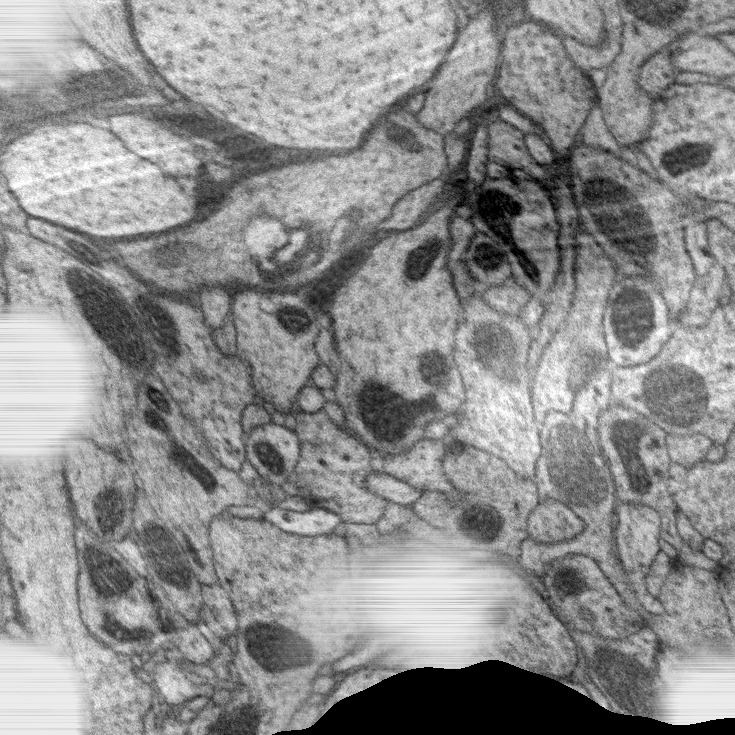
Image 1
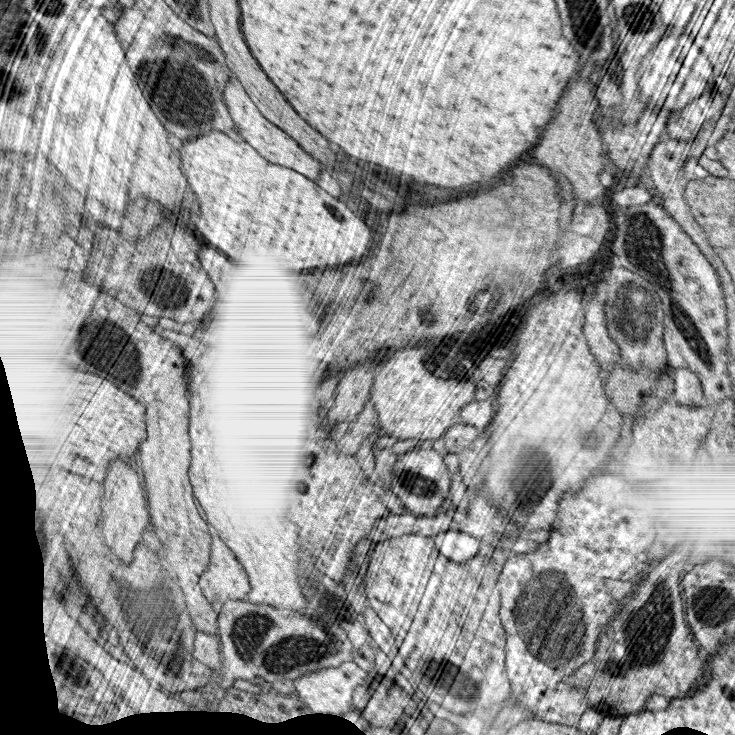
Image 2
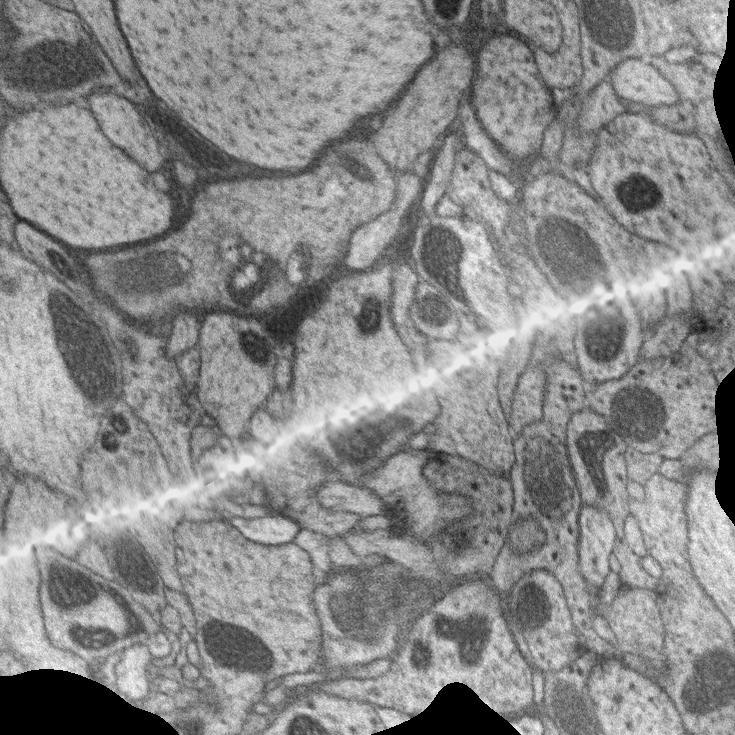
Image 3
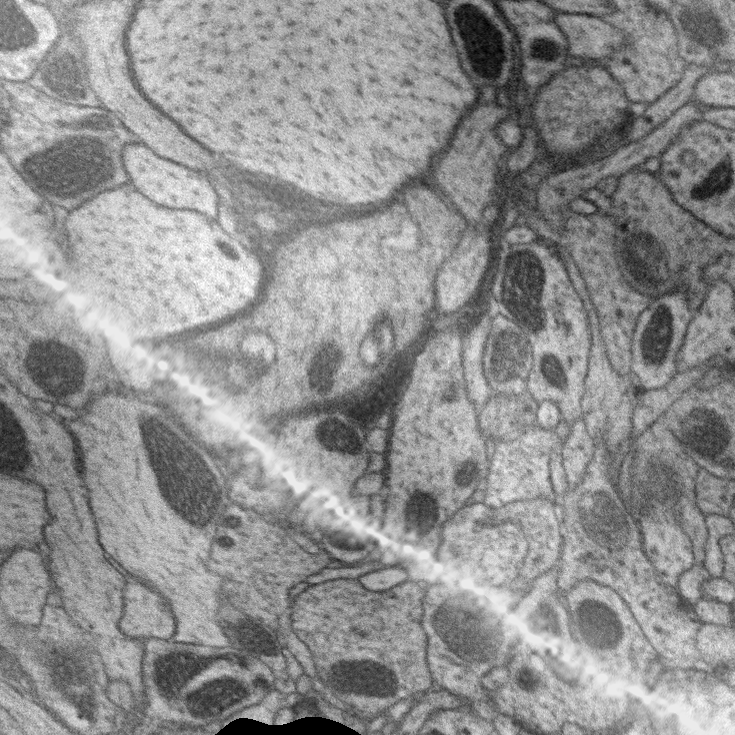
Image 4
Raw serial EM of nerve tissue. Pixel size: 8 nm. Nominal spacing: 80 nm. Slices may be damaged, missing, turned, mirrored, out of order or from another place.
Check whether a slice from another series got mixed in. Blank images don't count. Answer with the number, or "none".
none

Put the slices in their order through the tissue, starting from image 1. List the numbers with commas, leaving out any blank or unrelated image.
1, 3, 4, 2

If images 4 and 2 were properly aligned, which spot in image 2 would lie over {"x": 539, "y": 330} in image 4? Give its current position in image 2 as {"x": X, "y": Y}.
{"x": 663, "y": 281}

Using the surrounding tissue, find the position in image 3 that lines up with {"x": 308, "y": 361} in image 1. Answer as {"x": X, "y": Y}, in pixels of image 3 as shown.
{"x": 258, "y": 383}

